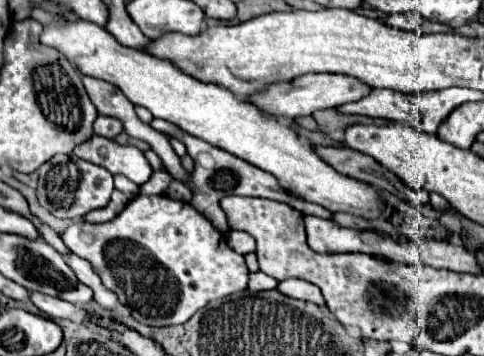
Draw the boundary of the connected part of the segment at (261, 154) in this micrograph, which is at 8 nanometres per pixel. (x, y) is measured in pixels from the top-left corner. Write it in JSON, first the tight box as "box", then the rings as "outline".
{"box":[40,20,382,218],"outline":[[[86,20],[44,24],[40,42],[62,52],[80,74],[106,80],[120,88],[132,104],[148,108],[154,118],[162,118],[188,132],[190,136],[202,138],[208,144],[222,148],[260,170],[270,172],[274,178],[278,178],[280,186],[286,192],[320,204],[330,212],[350,212],[362,218],[382,218],[382,198],[378,194],[378,188],[334,172],[334,168],[318,158],[312,146],[300,144],[292,128],[280,124],[276,118],[258,112],[256,106],[250,106],[250,102],[236,98],[226,88],[198,82],[196,78],[182,74],[172,62],[158,60],[142,50],[122,46],[102,26]]]}

